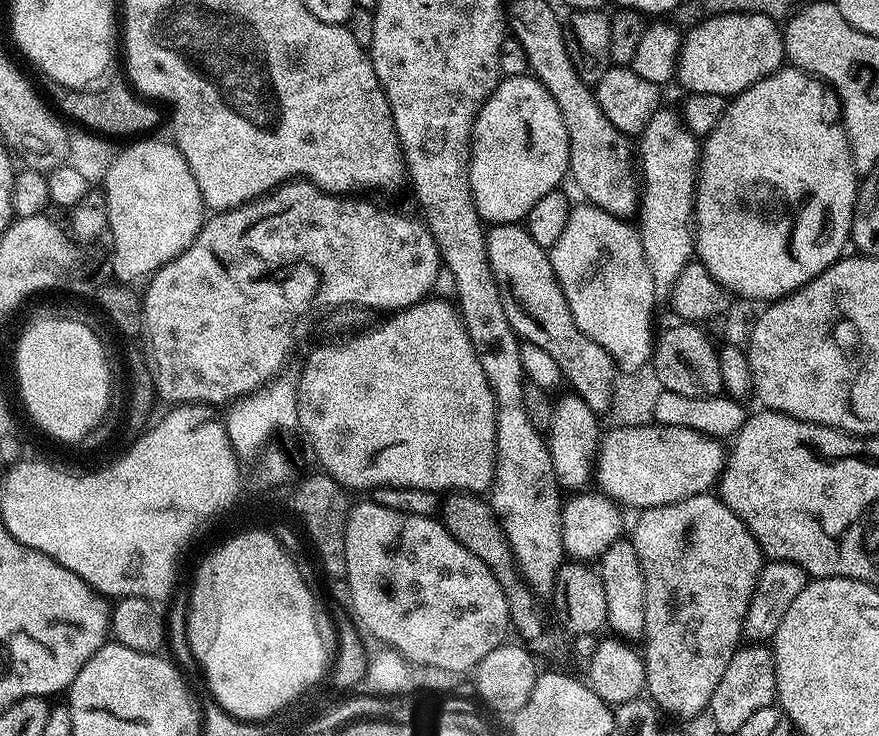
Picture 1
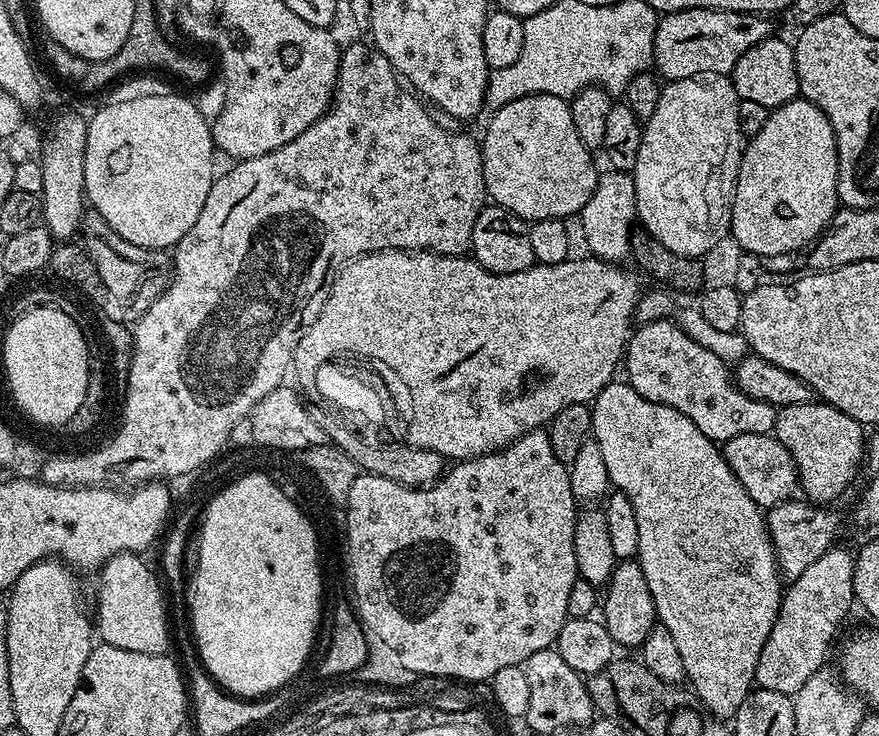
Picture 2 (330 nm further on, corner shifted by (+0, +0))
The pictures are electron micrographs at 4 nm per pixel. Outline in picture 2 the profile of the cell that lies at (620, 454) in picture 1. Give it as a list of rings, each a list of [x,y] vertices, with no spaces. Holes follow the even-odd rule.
[[[738,434],[738,438],[723,441],[724,461],[730,466],[734,478],[750,494],[750,498],[761,508],[767,510],[776,504],[793,499],[798,492],[796,464],[792,455],[782,446],[775,435],[769,434]]]

